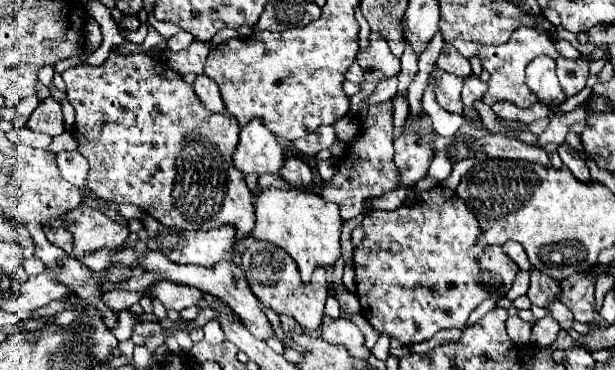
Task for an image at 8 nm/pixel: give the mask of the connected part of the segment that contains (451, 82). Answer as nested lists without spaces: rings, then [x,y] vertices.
[[[433,66],[431,74],[429,74],[429,86],[435,86],[435,98],[437,98],[441,108],[445,108],[449,112],[465,114],[467,118],[477,118],[477,110],[469,110],[461,102],[463,80],[459,76],[449,74],[449,72]]]

